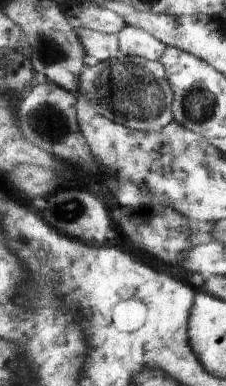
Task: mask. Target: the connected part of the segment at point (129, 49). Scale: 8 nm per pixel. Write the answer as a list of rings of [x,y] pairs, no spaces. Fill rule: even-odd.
[[[129,25],[122,29],[120,34],[120,51],[122,58],[144,57],[148,60],[162,60],[164,53],[170,48],[163,40],[146,32],[143,28],[134,28]]]

